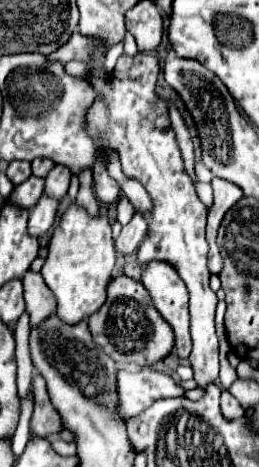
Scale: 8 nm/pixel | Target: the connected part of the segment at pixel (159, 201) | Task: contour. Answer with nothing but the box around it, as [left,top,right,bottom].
[86,48,218,388]

